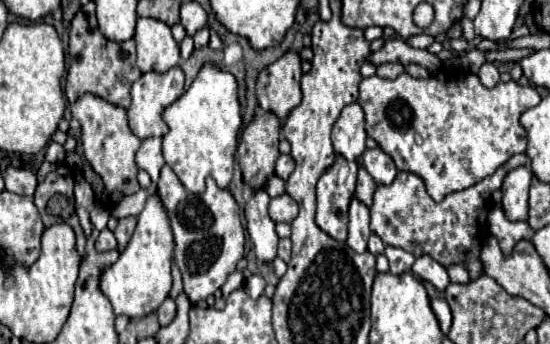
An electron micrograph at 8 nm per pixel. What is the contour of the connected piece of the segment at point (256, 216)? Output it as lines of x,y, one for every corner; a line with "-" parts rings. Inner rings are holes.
246,188
246,228
256,250
256,258
262,262
272,262
278,246
278,234
274,232
274,222
268,216
268,202
270,196
266,190

